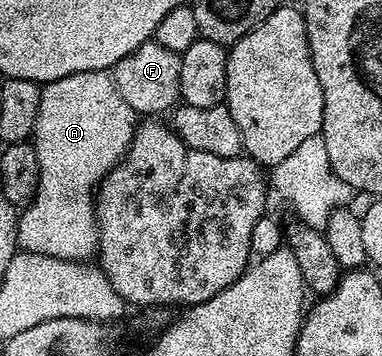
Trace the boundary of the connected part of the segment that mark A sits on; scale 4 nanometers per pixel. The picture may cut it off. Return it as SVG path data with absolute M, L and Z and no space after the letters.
M111 71L70 74L41 87L40 113L34 133L34 147L38 154L38 190L36 197L20 212L18 238L23 251L77 262L87 261L87 256L97 255L100 230L96 227L94 197L100 181L128 153L137 127L137 113L126 106L126 98L118 94Z

